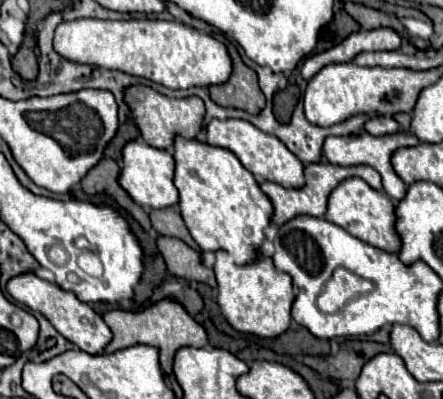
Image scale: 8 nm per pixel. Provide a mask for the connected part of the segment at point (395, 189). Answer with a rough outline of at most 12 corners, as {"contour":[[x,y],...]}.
{"contour":[[405,131],[327,137],[323,157],[333,165],[369,165],[395,201],[407,193],[391,157],[419,139]]}

